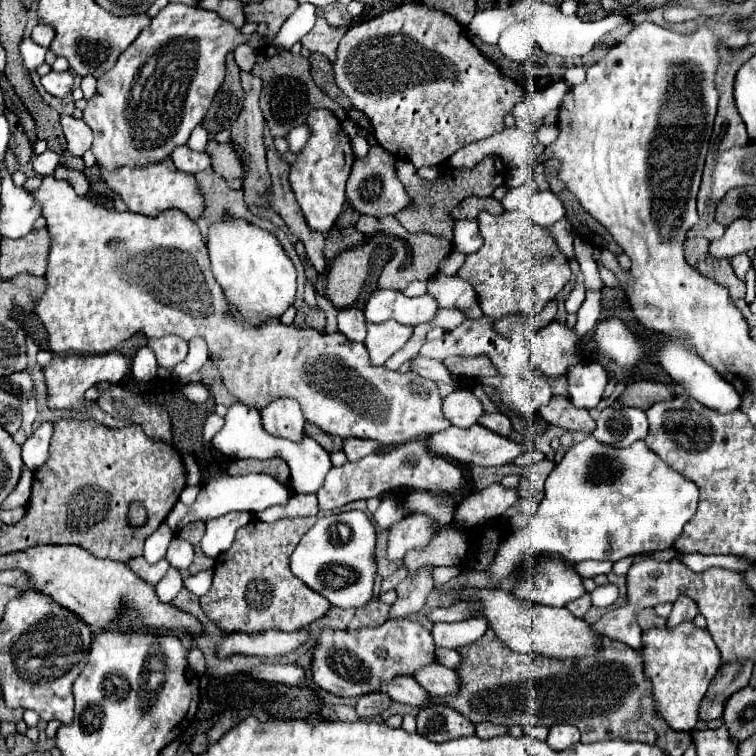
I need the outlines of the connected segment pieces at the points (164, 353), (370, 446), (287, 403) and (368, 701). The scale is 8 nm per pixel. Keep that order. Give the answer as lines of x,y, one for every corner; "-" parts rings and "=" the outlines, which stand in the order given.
168,336
168,338
148,338
146,346
152,348
158,364
164,370
174,370
178,362
182,362
188,354
188,342
178,338
178,336
=
350,438
344,440
344,454
348,456
350,462
358,462
360,458
376,452
380,444
376,440
362,440
362,438
=
290,398
276,400
268,404
264,410
260,410
262,416
262,426
266,432
292,440
292,442
302,442
304,440
304,416
298,406
298,402
=
376,692
376,694
366,694
362,698
358,698
358,704
356,704
356,712
360,718
380,718
382,712
386,712
392,704
392,698
384,692

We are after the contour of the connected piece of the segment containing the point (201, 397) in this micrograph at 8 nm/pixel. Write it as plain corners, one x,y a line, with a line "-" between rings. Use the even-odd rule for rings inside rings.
186,384
186,386
182,386
182,394
184,394
188,400
196,402
196,404
204,402
206,398
210,398
208,388
202,386
202,384

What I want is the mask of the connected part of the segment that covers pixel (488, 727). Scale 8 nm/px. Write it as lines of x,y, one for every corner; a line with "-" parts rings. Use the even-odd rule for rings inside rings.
490,722
476,724
476,734
480,738
494,738
494,736
500,736
500,734
506,734
506,732
508,732
506,726
496,726
496,724
490,724

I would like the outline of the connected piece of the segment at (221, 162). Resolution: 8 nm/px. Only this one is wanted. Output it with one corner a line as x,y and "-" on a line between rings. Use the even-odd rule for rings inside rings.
210,138
206,152
212,156
212,168
228,182
230,188
242,190
244,188
244,166
236,156
232,144
218,144

